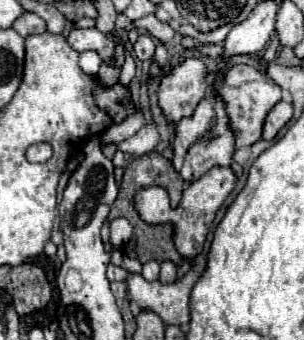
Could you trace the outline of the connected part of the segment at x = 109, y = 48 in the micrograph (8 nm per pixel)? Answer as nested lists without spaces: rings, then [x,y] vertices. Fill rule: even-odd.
[[[88,28],[88,30],[72,30],[68,36],[68,44],[76,50],[76,52],[86,52],[86,50],[94,50],[98,52],[98,56],[104,62],[114,62],[114,48],[116,42],[112,38],[108,38],[104,32],[96,30],[96,28]]]

